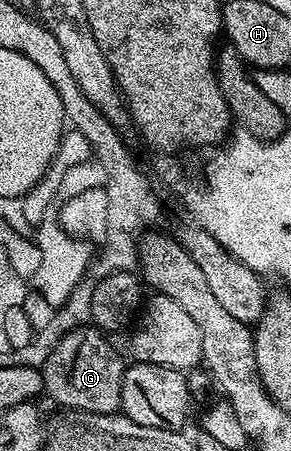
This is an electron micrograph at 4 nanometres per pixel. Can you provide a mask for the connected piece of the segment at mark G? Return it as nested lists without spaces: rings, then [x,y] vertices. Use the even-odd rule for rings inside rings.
[[[90,323],[62,334],[48,359],[40,366],[45,396],[63,405],[61,408],[66,411],[117,414],[122,408],[122,377],[127,362],[122,361],[110,341],[107,334]]]

